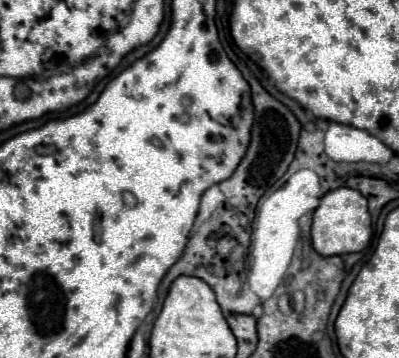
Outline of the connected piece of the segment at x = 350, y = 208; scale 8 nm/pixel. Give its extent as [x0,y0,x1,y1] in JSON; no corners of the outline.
[312,188,372,256]

